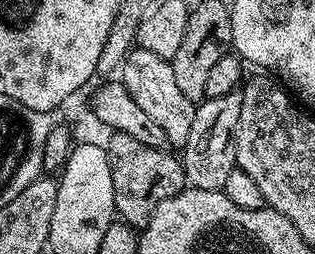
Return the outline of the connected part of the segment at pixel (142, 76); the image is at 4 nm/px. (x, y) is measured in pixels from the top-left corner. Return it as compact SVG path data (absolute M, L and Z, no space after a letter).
M136 45L124 58L123 71L122 82L130 97L134 97L134 105L138 105L138 109L142 109L142 113L146 113L146 117L154 120L154 125L158 125L158 129L166 133L168 142L173 148L184 148L186 137L190 137L190 125L194 125L197 104L187 99L178 89L171 62L158 57L158 53L150 53L150 49L142 49Z

